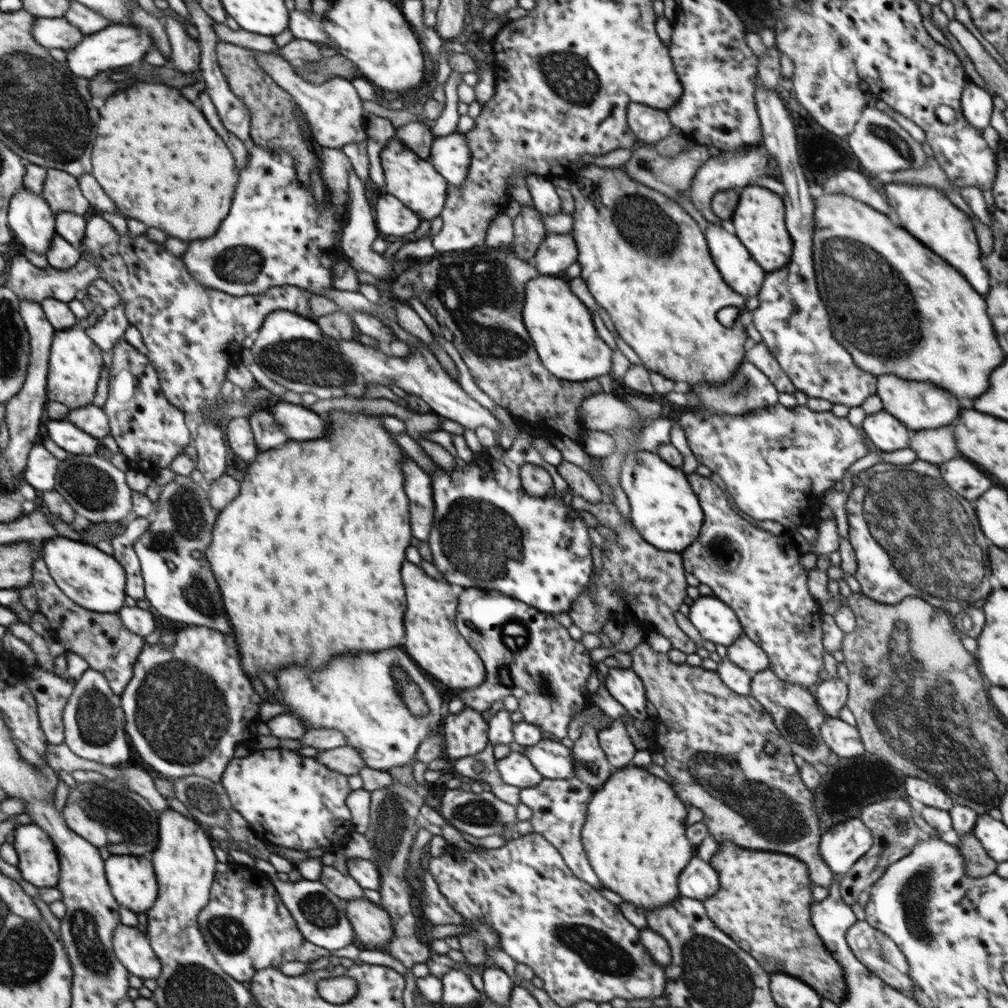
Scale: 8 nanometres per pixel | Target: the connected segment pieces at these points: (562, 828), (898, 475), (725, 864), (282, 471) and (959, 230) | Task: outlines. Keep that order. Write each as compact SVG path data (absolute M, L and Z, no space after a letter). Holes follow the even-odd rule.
M574 776L554 780L543 778L543 781L536 786L522 788L519 795L522 804L532 809L533 813L529 821L534 828L534 833L544 836L558 849L564 862L580 880L600 890L605 887L591 867L581 841L581 830L593 793L594 790L590 786Z
M920 459L902 466L878 463L853 475L852 486L845 509L849 522L848 539L857 562L854 576L860 583L861 594L882 604L898 604L907 596L919 596L934 608L944 609L952 615L969 605L984 608L984 600L992 590L988 578L992 576L992 566L988 564L988 540L980 532L972 504L968 504L968 500L960 500L960 496L956 496L956 492L952 492L952 488L948 488L948 484L940 480L940 470L936 464ZM958 524L962 524L962 530L954 530L954 526ZM944 552L950 552L950 558L946 558Z
M729 840L719 843L710 864L720 872L720 890L704 900L710 920L769 973L784 973L811 986L837 1004L847 995L840 963L822 942L811 921L812 886L807 864L780 852L750 850Z
M333 412L328 415L327 419L327 436L303 441L288 441L282 444L281 447L270 449L269 451L259 452L256 458L249 462L248 470L244 477L243 488L239 492L239 495L235 500L230 503L226 508L223 508L218 515L218 519L215 522L215 528L213 528L213 540L208 550L208 560L211 561L211 567L215 573L217 582L224 584L224 602L228 604L228 612L232 612L232 624L236 624L236 636L234 636L236 644L240 644L240 648L244 648L244 664L248 664L248 676L256 676L260 670L264 672L274 672L274 670L280 670L280 668L286 668L288 664L306 664L306 666L314 666L314 668L320 668L324 666L324 660L330 660L332 656L338 656L338 654L346 654L346 650L356 650L354 654L358 652L368 652L368 654L374 654L378 650L388 650L392 646L398 646L404 638L404 612L406 612L406 596L404 596L404 584L402 584L402 578L400 578L400 568L402 568L402 562L406 560L406 549L411 546L410 540L412 540L413 532L410 522L410 509L408 504L409 498L406 498L406 492L404 492L404 472L403 460L405 460L405 452L403 448L398 444L396 439L393 439L393 434L384 427L384 424L380 421L380 417L370 416L366 412Z
M893 181L884 186L886 190L883 190L882 194L888 200L888 205L896 211L901 227L964 275L972 288L986 298L993 282L983 264L981 248L970 216L954 206L946 194L936 187Z

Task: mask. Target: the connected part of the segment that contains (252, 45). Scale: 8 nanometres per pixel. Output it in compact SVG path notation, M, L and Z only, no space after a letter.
M214 21L213 29L219 41L235 44L249 50L258 50L260 52L272 52L278 49L274 36L264 36L263 34L254 34L244 29L233 29L225 24Z

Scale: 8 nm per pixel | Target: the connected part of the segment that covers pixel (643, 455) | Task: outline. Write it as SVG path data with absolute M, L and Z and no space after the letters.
M639 450L623 460L619 479L629 498L630 519L640 536L661 551L681 553L700 534L704 511L687 475L681 468L664 462L657 452Z

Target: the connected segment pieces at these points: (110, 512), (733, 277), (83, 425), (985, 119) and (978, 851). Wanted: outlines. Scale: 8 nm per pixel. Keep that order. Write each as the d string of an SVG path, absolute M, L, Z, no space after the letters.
M71 454L66 460L59 461L58 479L53 490L59 492L72 505L76 516L80 515L91 522L118 522L132 517L133 490L127 485L126 473L112 465L110 460L98 455Z
M708 222L703 233L714 265L726 284L745 298L757 296L766 273L752 260L742 242L719 224Z
M93 404L78 409L70 409L65 420L86 432L90 436L102 440L111 434L110 418L104 413L103 408Z
M967 79L961 96L961 107L966 120L972 128L985 129L992 116L992 96L990 90L983 89Z
M973 832L960 834L958 848L965 860L965 871L968 876L990 876L997 869L997 862L988 856L982 843Z

